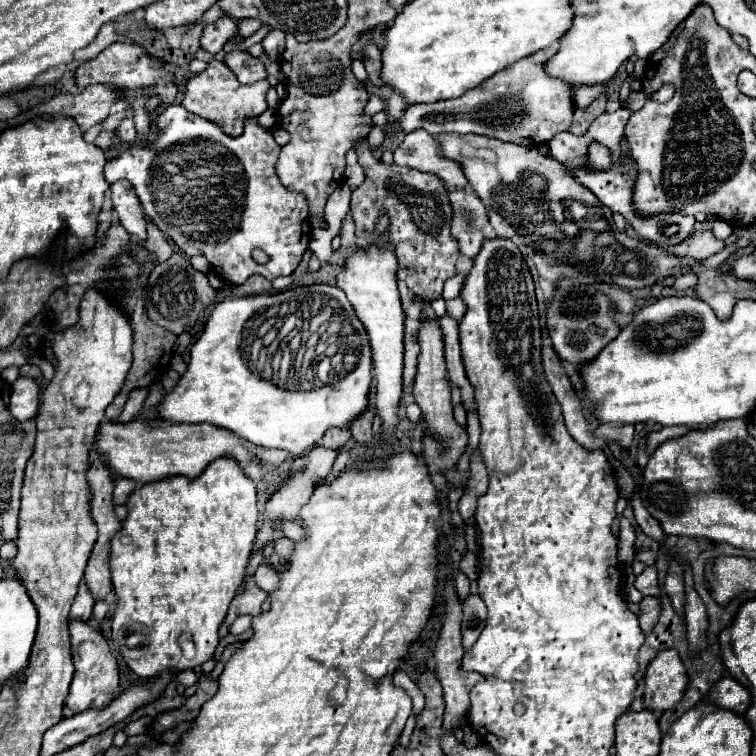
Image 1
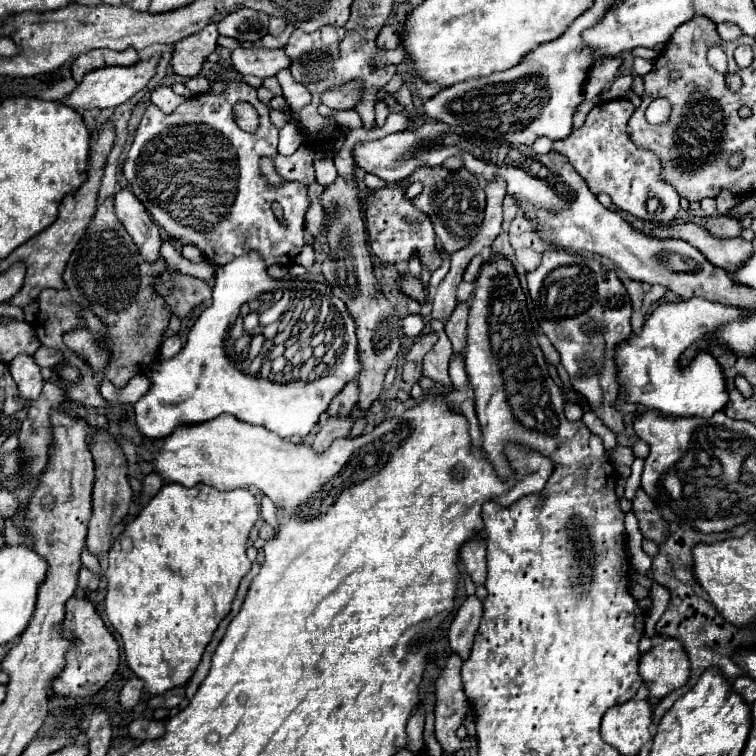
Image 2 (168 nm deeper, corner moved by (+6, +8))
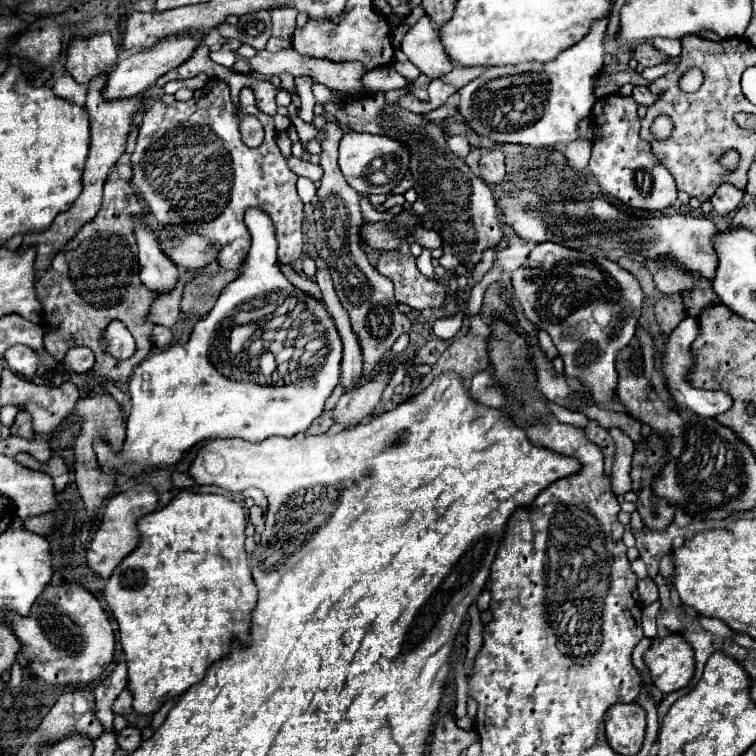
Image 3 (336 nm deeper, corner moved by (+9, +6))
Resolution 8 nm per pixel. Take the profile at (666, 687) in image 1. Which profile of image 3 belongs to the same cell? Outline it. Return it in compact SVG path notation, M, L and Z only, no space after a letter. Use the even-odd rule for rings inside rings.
M669 634L661 640L653 640L651 648L643 654L643 662L649 668L653 686L661 694L671 694L689 684L695 672L693 648L681 638L681 634Z

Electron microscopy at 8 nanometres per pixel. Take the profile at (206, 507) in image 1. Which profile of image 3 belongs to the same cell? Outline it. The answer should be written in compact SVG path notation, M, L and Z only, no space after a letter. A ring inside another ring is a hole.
M179 490L167 506L143 516L137 522L137 530L139 530L137 548L121 560L121 564L113 570L109 582L105 584L105 602L107 602L109 610L113 612L117 624L119 624L119 638L121 638L121 646L123 646L127 666L129 666L129 690L133 692L133 710L135 712L153 714L155 710L159 710L159 706L167 698L181 696L193 684L203 680L205 670L215 660L229 654L229 644L231 644L233 638L247 638L249 636L249 610L255 608L257 586L251 578L251 570L249 570L249 564L247 564L247 554L245 554L245 548L243 548L245 524L247 524L247 512L245 512L243 504L225 498L223 494L203 494L203 492L191 492L191 490Z

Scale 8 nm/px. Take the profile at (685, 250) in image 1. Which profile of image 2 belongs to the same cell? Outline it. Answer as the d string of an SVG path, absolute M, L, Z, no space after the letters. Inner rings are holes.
M714 216L706 222L708 232L712 232L714 236L724 236L724 238L734 238L742 234L742 222L730 216Z

